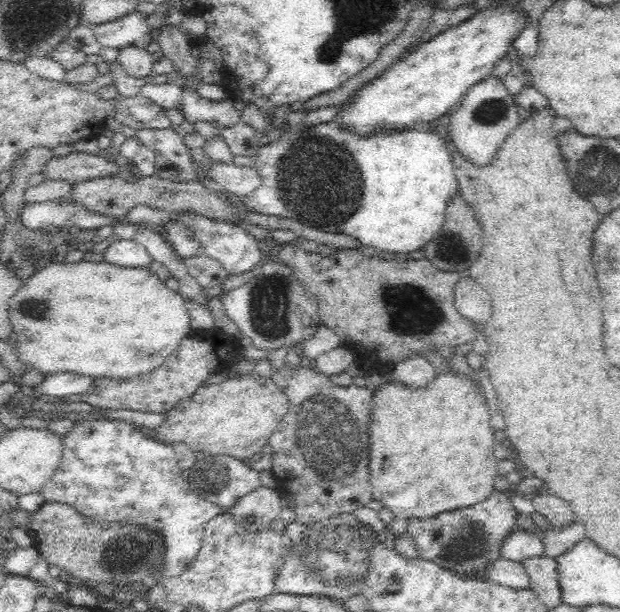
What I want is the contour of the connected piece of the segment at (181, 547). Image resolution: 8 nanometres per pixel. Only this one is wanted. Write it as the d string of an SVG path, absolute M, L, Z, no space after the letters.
M115 419L76 422L73 430L62 434L62 461L56 473L43 486L41 493L45 501L70 505L91 522L135 524L160 533L165 545L163 569L153 574L157 574L159 579L181 575L196 558L208 521L225 511L213 502L200 498L191 488L185 473L179 468L172 446L147 439L133 423Z

